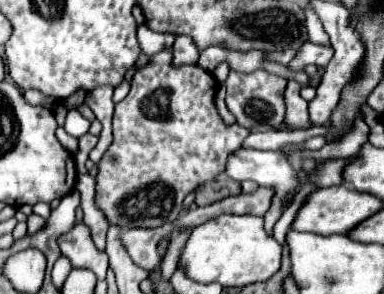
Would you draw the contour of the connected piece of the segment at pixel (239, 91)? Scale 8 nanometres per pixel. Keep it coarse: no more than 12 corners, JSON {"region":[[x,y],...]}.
{"region":[[267,70],[227,76],[237,124],[281,128],[287,80]]}

